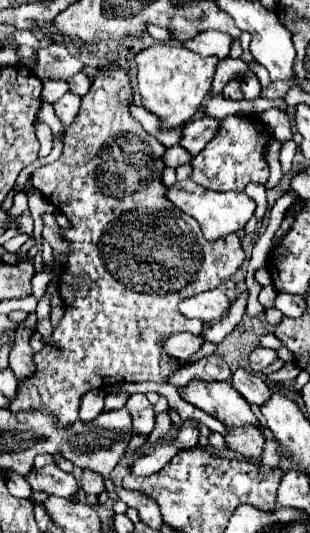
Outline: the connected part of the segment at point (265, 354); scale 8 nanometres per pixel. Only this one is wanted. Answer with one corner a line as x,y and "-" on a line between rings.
257,347
251,353
251,369
253,371
263,371
265,367
269,367
273,361
277,361
277,351
267,349
267,347

